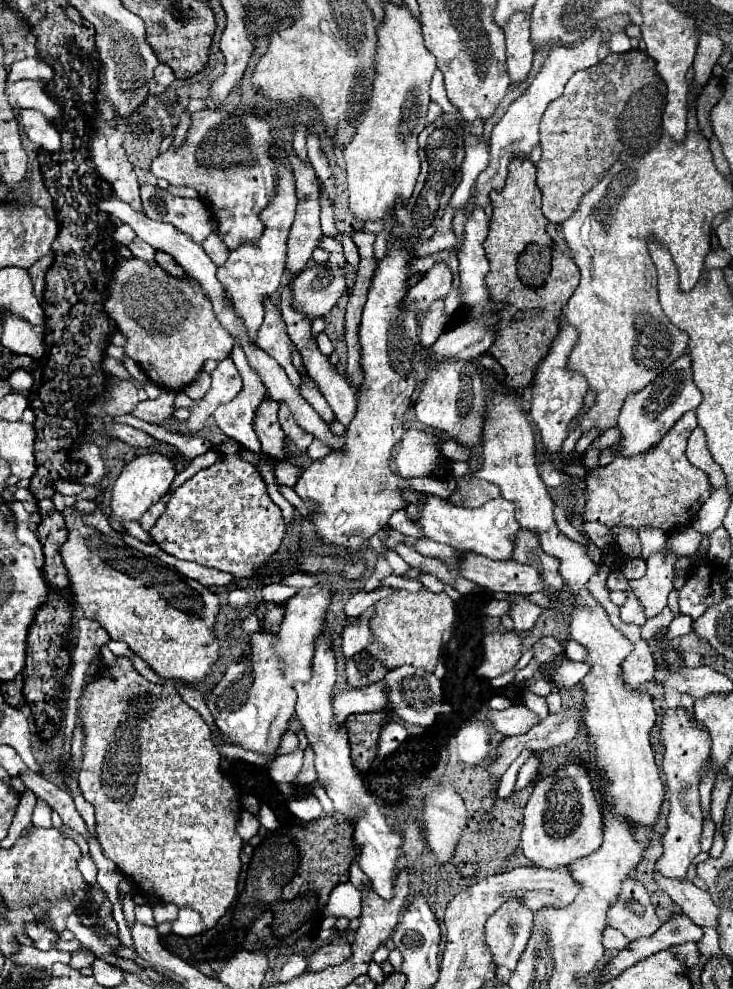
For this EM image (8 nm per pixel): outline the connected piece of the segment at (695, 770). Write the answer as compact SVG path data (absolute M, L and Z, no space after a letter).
M685 707L665 709L659 717L659 733L665 747L661 767L669 791L669 817L667 817L667 831L663 837L665 855L661 855L655 867L665 877L687 879L687 867L701 853L699 839L701 839L703 817L699 807L699 779L711 753L711 735L707 735L707 731L703 731L703 727L695 723L695 719L687 713Z

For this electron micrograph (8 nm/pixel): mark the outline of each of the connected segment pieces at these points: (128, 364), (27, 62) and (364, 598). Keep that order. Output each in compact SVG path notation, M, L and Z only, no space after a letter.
M126 357L125 361L123 361L122 364L130 373L130 375L137 381L139 381L143 385L149 382L149 378L147 377L146 373L142 370L140 365L136 363L133 359Z
M39 57L15 61L7 67L7 71L9 71L9 79L7 79L9 83L21 81L21 79L33 79L33 81L47 83L53 77L53 69L47 63L43 63Z
M381 587L371 592L360 591L348 600L344 612L346 616L359 616L367 610L372 604L391 595L398 589L392 587Z

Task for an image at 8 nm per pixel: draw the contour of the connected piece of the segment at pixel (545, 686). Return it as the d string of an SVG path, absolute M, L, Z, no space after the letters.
M540 678L540 679L537 679L535 681L532 681L531 683L528 684L528 687L536 695L541 695L541 697L545 697L545 698L552 691L549 682L544 678Z

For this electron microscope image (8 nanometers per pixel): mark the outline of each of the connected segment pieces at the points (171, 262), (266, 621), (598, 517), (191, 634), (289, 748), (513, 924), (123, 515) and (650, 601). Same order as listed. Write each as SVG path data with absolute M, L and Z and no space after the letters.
M157 251L155 261L157 261L157 265L159 265L163 271L167 271L169 275L173 275L173 277L177 277L177 279L185 279L185 277L187 277L187 273L183 271L183 267L179 267L179 263L177 263L171 255L167 255L167 253L163 253L163 251Z
M261 603L257 609L257 617L259 617L263 629L273 629L273 627L277 627L277 623L283 617L283 607L273 605L273 603Z
M689 411L675 423L675 427L671 427L673 431L667 433L659 445L651 447L651 451L615 459L613 463L587 473L583 519L597 521L609 529L627 527L633 533L657 527L669 535L691 527L697 511L713 493L709 475L691 465L685 457L685 445L695 427L695 411Z
M79 515L75 517L75 525L61 547L61 555L83 615L97 621L113 641L127 643L129 649L141 657L155 675L191 687L205 681L205 677L211 673L211 667L219 659L219 641L215 637L219 595L209 591L209 587L201 585L199 581L181 575L161 559L145 555L119 539L111 539L101 531L83 525Z
M287 731L281 739L281 745L279 745L279 753L293 753L299 749L299 739L297 739L297 733L295 731Z
M509 899L507 903L503 903L485 925L485 941L491 949L493 963L505 965L509 971L513 971L521 953L525 951L531 929L533 929L533 911L523 905L523 899Z
M153 451L153 453L145 453L145 455L135 457L133 461L129 461L121 469L121 473L111 489L111 503L109 503L111 521L115 521L115 523L139 521L141 515L167 493L173 477L175 477L175 465L163 453Z
M653 555L647 559L647 573L641 579L629 581L635 597L639 599L645 617L655 617L667 607L667 595L673 591L673 563L677 555Z

